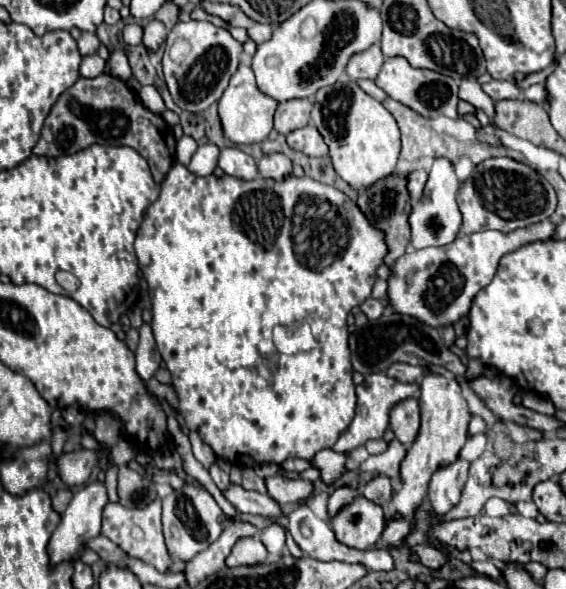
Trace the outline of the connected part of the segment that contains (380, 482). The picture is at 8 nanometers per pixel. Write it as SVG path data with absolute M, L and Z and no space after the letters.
M376 476L372 478L364 488L362 488L362 496L366 496L368 500L386 506L392 498L392 484L388 476Z

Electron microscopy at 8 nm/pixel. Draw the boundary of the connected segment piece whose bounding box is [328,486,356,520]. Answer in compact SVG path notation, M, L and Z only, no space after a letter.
M340 486L328 496L328 520L334 518L346 504L350 504L356 496L356 490L350 486Z

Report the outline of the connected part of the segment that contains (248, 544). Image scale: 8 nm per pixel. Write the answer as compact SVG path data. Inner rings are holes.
M248 536L248 538L240 538L228 560L226 560L226 566L240 566L240 564L260 564L266 560L266 546L254 538L254 536Z

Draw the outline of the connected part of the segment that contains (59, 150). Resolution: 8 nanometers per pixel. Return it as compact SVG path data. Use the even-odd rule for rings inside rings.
M100 74L96 78L80 78L72 88L60 94L44 122L42 136L34 146L34 154L64 156L80 152L94 142L136 148L148 160L152 176L158 184L164 180L166 172L174 164L176 140L172 128L164 122L160 114L150 112L124 80L110 74Z

